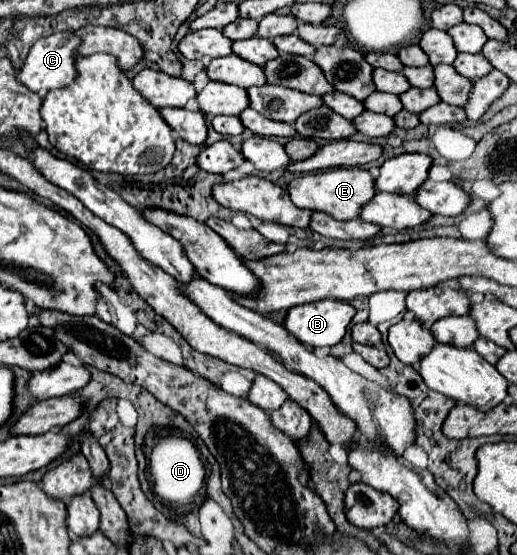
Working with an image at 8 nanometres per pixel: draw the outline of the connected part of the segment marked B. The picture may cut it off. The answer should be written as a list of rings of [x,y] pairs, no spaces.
[[[321,299],[291,307],[285,329],[309,347],[333,347],[343,339],[355,313],[355,307],[347,301]]]

